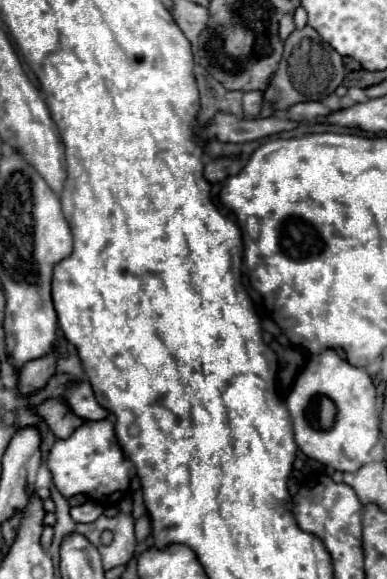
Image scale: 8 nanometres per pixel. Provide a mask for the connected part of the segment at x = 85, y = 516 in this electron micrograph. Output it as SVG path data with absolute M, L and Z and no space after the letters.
M84 503L84 505L78 505L78 507L72 507L70 509L70 515L76 523L92 523L96 521L100 515L102 515L102 507L98 503Z

